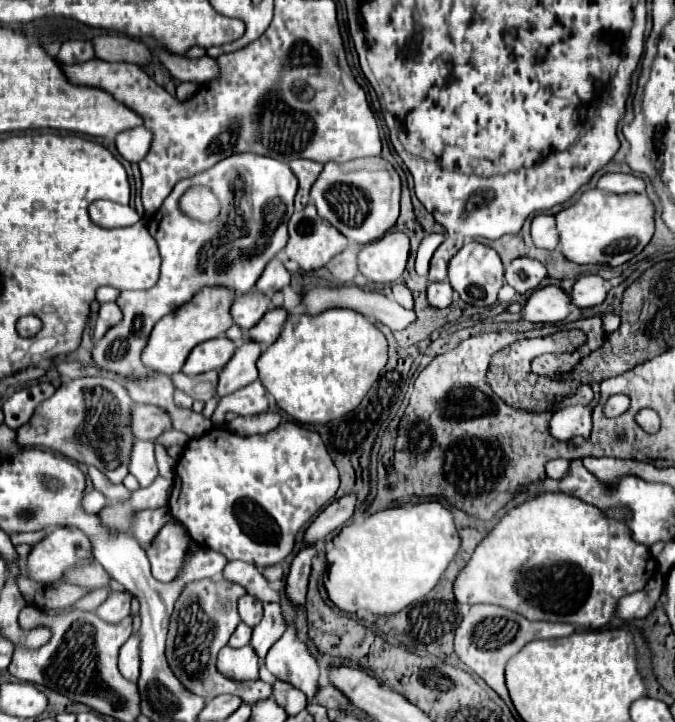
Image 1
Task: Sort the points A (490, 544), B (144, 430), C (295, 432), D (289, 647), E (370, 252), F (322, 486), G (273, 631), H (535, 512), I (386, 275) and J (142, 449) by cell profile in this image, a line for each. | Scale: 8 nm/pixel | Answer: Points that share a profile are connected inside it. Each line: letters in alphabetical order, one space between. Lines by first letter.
A H
B
C F
D
E I
G
J

